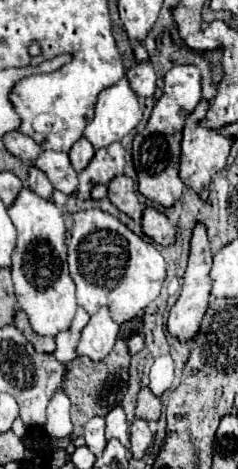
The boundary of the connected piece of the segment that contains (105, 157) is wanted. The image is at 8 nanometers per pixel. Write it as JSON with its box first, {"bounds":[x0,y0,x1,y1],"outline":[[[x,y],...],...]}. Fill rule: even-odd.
{"bounds":[76,142,124,200],"outline":[[[114,142],[108,148],[100,148],[96,156],[90,160],[90,164],[78,174],[78,188],[76,188],[76,198],[78,200],[90,200],[90,190],[96,184],[108,184],[112,178],[124,174],[124,146],[120,142]]]}

